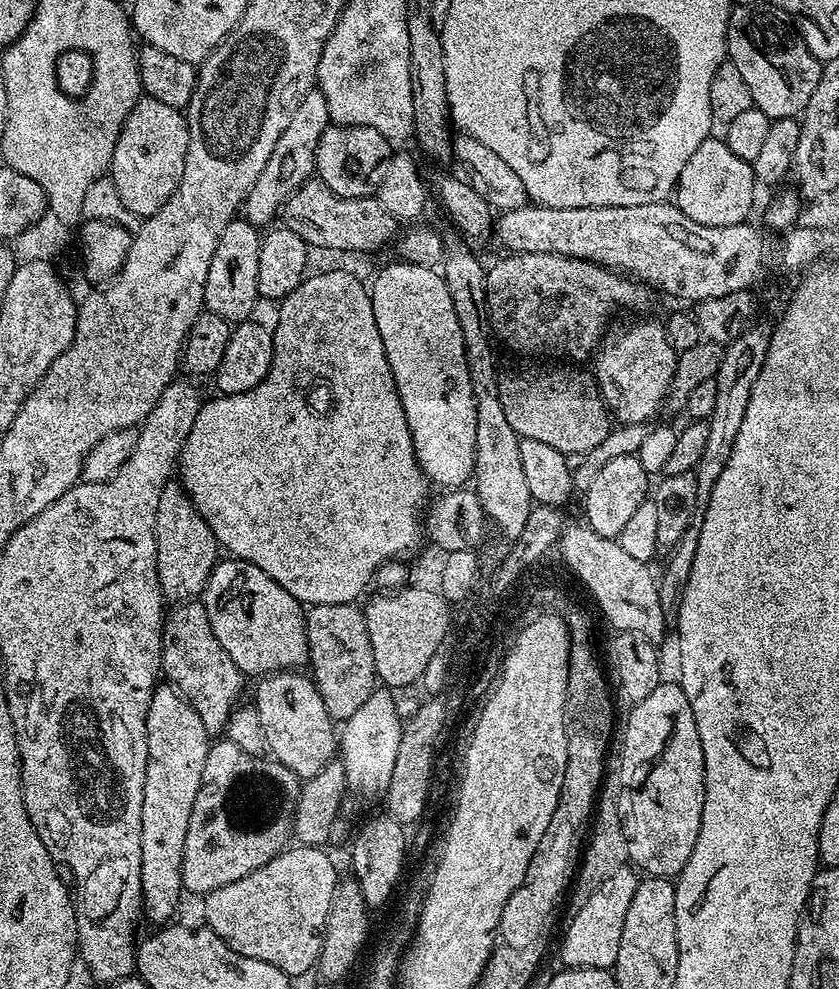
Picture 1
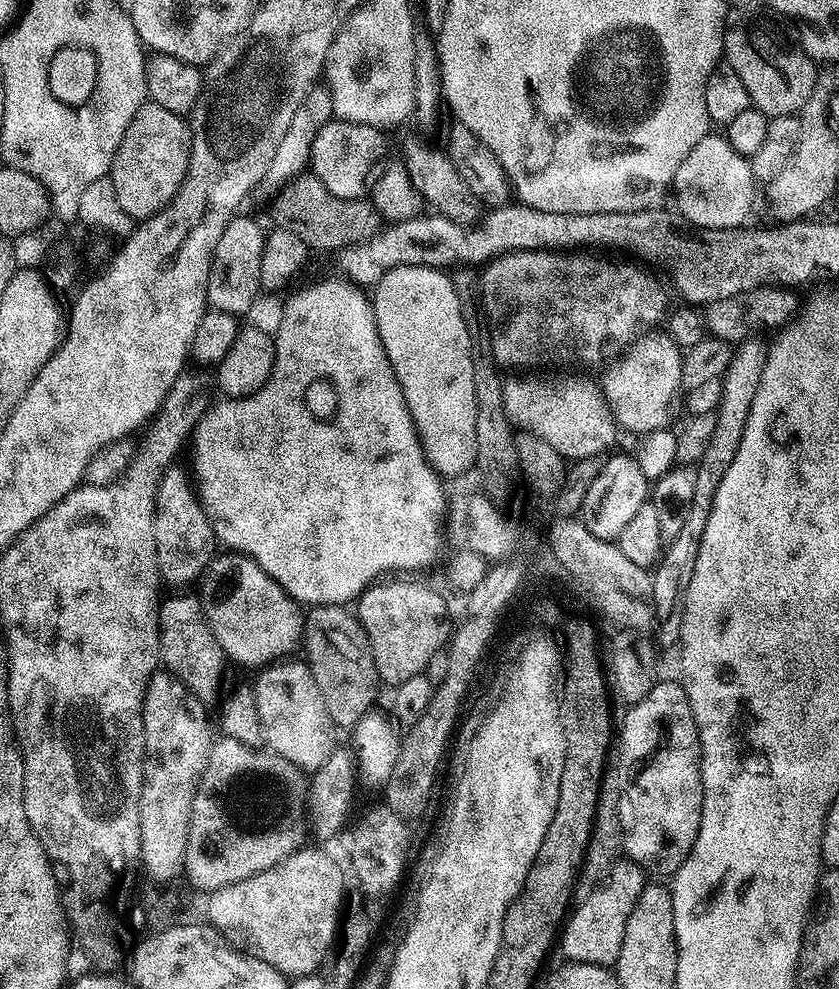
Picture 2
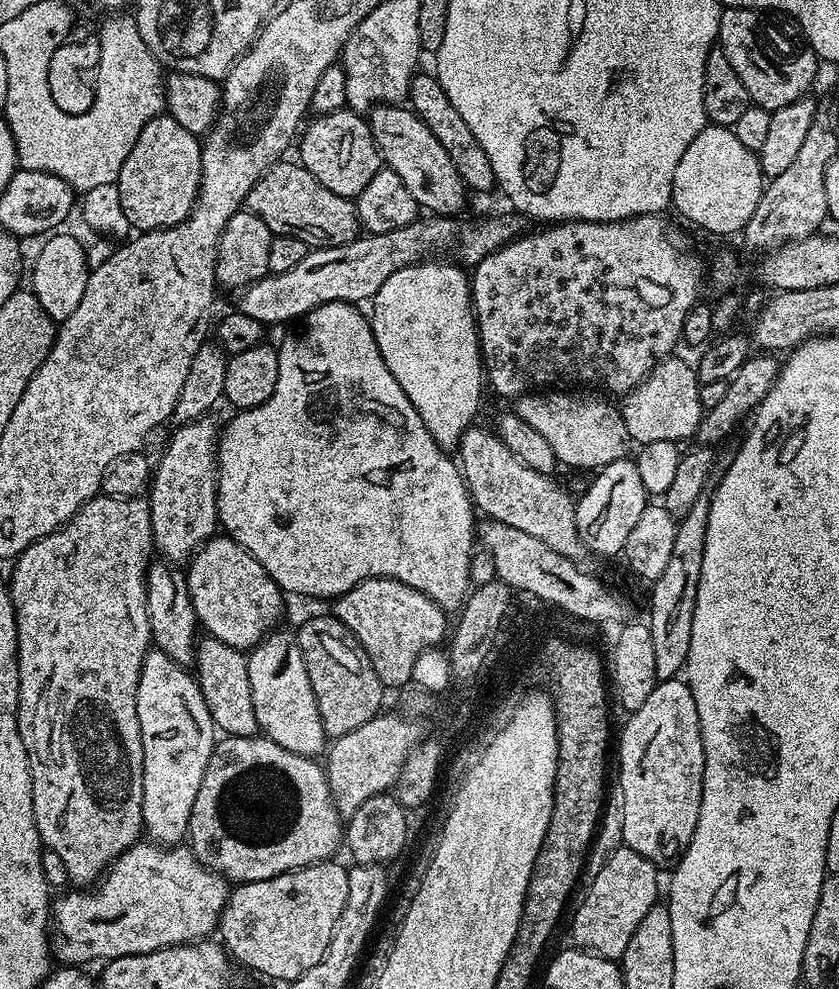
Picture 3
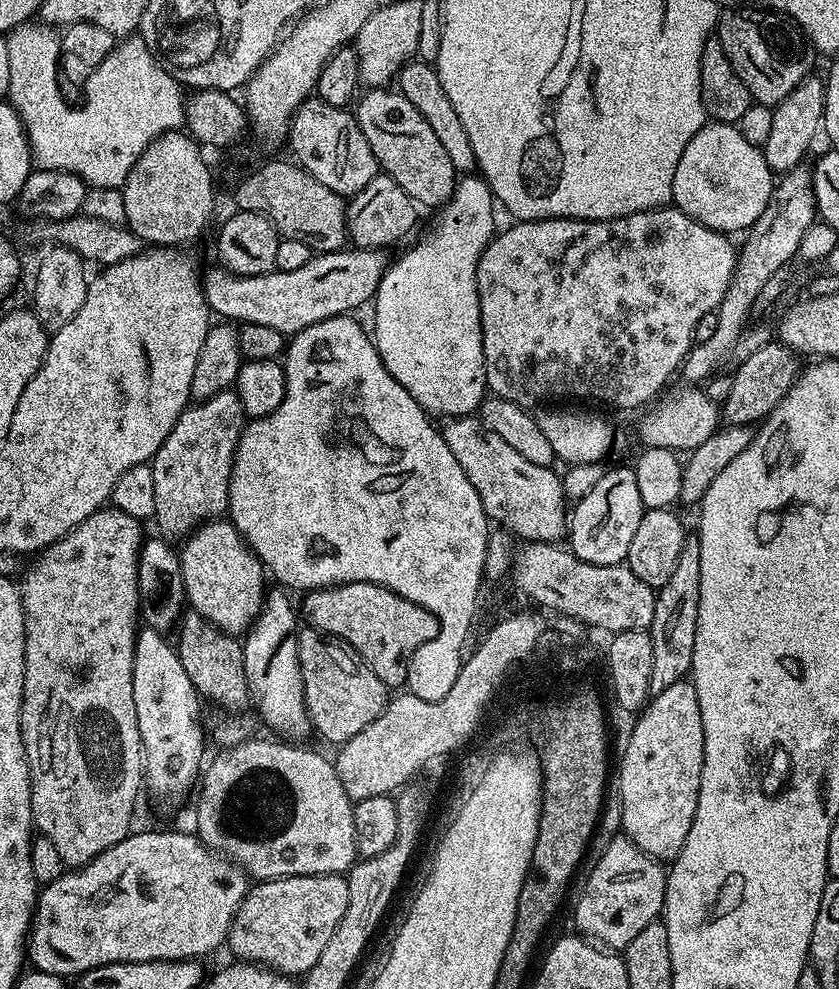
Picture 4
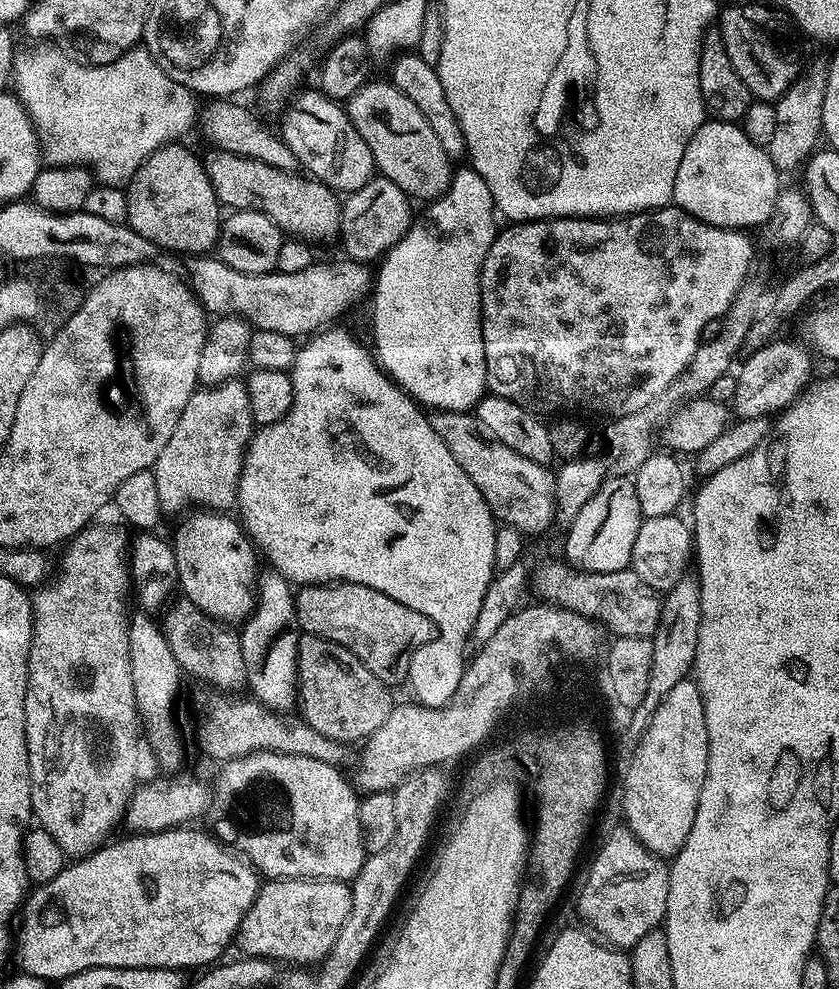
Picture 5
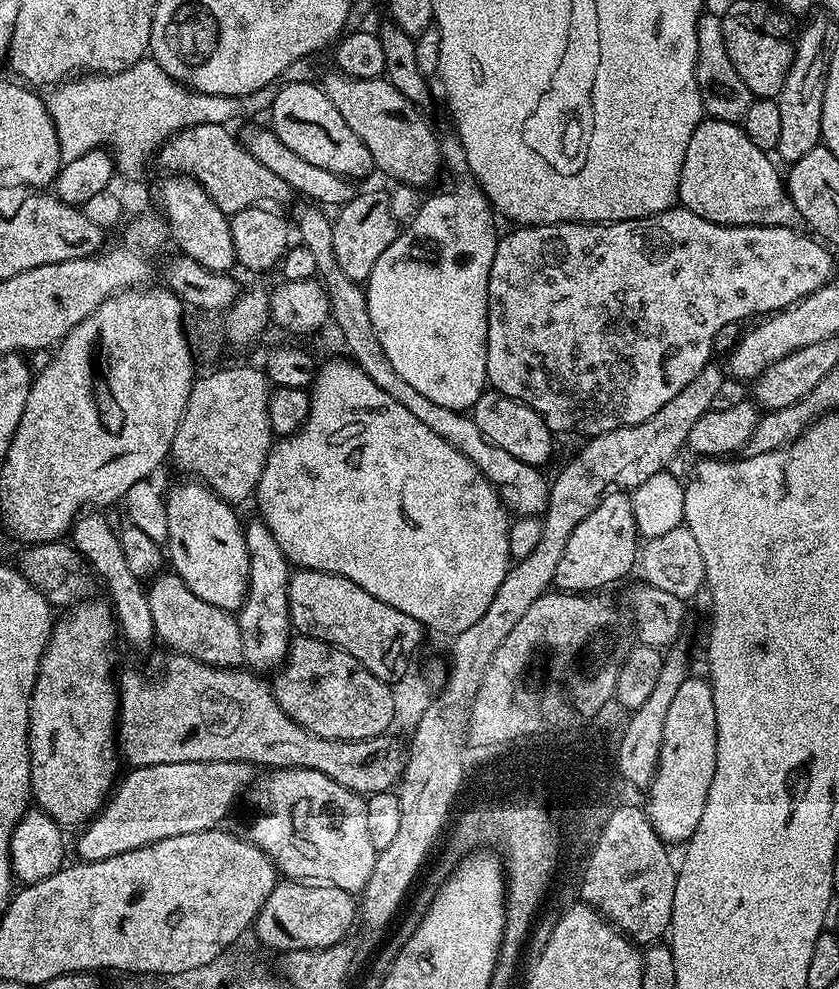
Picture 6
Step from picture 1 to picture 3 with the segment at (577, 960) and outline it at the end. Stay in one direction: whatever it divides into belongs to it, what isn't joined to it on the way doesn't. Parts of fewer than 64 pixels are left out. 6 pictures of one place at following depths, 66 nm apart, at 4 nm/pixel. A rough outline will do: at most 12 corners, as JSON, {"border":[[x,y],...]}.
{"border":[[612,852],[572,916],[571,943],[619,961],[658,903],[657,865]]}

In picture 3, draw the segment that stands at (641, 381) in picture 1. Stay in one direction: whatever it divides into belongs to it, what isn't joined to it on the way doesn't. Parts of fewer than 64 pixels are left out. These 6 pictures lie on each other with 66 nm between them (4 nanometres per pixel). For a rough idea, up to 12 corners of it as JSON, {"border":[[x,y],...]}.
{"border":[[661,360],[619,410],[629,441],[691,441],[697,369]]}

